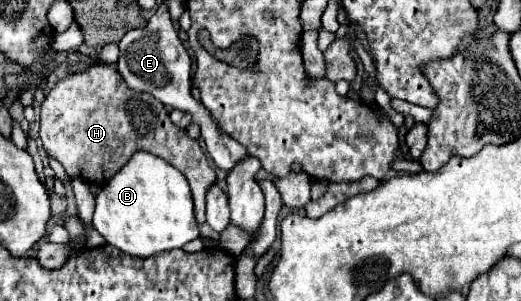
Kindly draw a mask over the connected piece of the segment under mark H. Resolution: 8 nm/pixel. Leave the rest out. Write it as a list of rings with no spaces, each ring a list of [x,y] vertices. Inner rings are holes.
[[[92,65],[86,71],[60,79],[52,87],[52,91],[42,101],[42,109],[40,109],[40,139],[44,149],[62,163],[62,167],[70,177],[80,175],[84,181],[94,183],[98,187],[108,183],[108,179],[114,173],[118,173],[120,167],[126,163],[126,159],[136,151],[148,151],[156,157],[162,157],[164,161],[168,161],[170,165],[174,165],[178,171],[184,173],[192,189],[196,221],[198,225],[206,221],[206,191],[216,183],[216,173],[208,165],[202,147],[198,145],[198,141],[192,141],[184,129],[176,127],[170,121],[168,111],[156,97],[152,97],[150,93],[132,91],[112,65]]]

